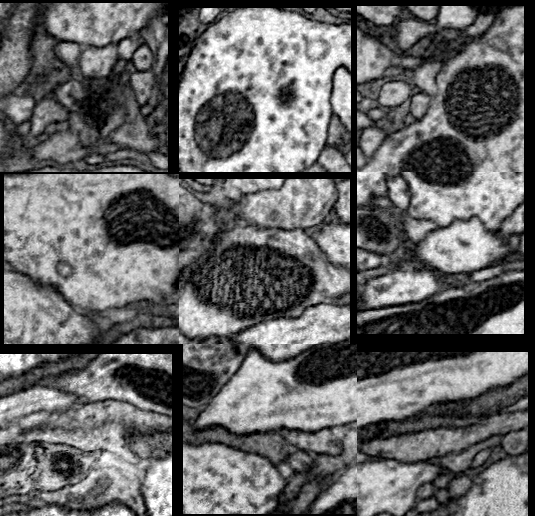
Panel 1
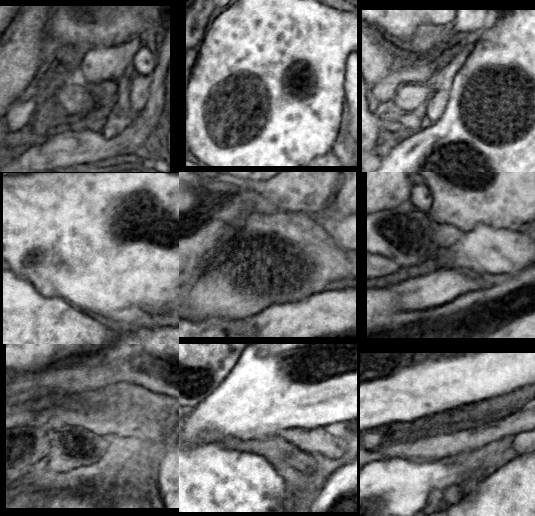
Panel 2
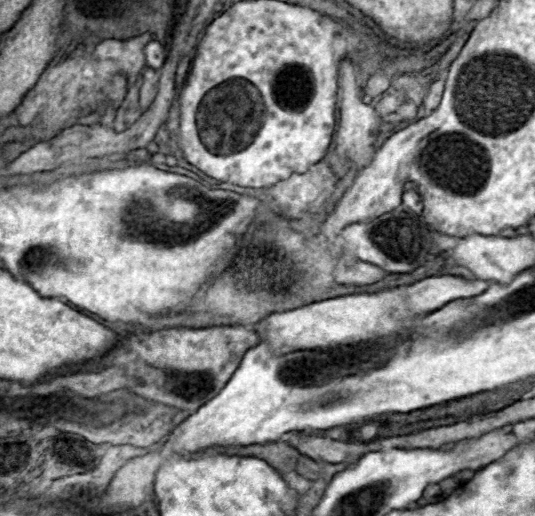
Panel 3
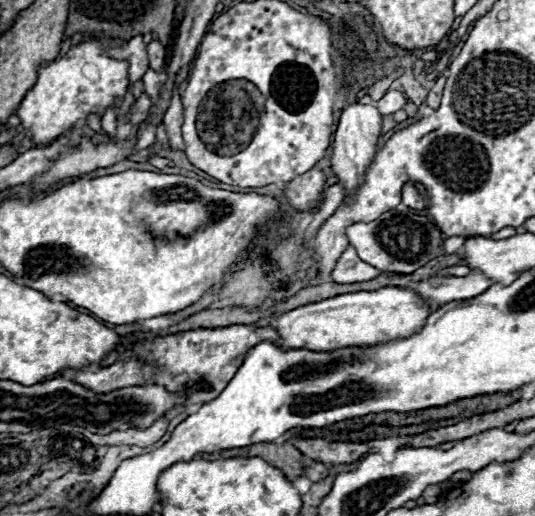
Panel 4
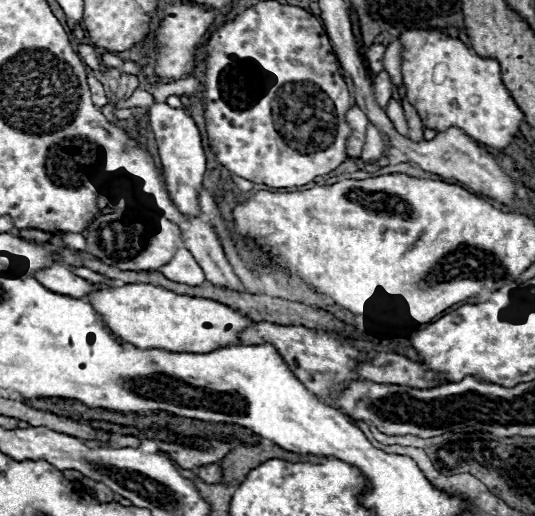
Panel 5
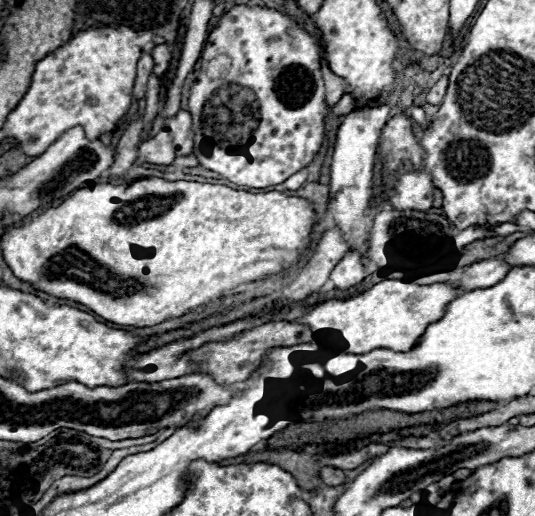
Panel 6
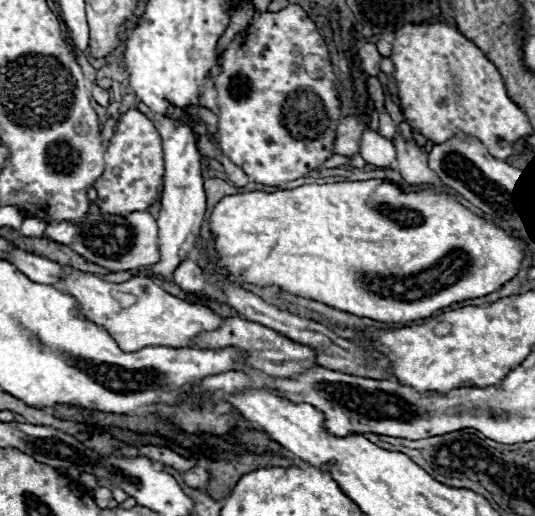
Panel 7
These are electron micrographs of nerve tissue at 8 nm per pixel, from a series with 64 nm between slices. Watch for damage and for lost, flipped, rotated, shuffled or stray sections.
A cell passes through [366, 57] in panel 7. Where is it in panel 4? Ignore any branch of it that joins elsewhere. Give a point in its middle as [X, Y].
[158, 57]

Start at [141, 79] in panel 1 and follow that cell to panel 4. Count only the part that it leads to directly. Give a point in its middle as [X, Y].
[143, 106]

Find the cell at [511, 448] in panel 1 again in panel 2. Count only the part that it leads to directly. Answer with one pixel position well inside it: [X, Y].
[526, 443]

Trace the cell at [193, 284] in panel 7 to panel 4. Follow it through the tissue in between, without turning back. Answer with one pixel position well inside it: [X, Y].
[349, 270]

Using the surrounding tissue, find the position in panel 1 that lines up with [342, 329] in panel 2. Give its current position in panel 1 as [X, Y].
[335, 343]

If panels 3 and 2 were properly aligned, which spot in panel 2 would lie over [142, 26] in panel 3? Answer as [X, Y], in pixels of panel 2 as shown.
[133, 32]

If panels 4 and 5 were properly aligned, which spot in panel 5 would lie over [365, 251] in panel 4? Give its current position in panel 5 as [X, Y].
[169, 251]

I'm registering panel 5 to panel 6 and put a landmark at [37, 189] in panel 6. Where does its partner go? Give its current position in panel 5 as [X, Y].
[497, 189]

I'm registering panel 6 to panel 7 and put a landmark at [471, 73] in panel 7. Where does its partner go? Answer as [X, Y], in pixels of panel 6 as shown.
[63, 73]

